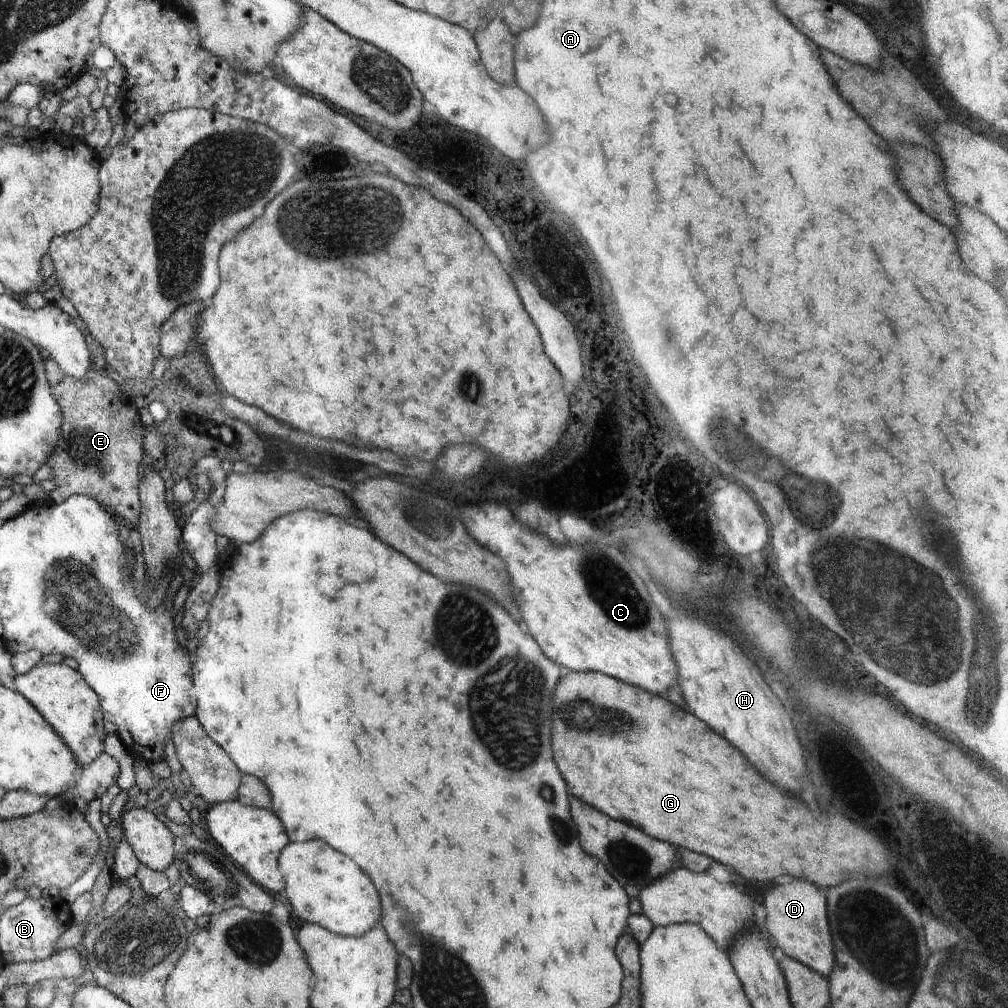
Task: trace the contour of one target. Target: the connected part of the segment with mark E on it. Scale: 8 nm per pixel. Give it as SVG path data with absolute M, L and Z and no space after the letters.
M96 369L88 371L82 380L64 375L56 384L56 396L60 396L64 422L60 425L59 442L45 462L51 468L52 480L56 484L56 488L48 493L48 500L60 504L72 495L86 495L111 509L128 527L138 524L138 466L144 458L143 440L146 428L140 422L137 404L130 404L135 398L124 395L118 383L110 379L104 371Z

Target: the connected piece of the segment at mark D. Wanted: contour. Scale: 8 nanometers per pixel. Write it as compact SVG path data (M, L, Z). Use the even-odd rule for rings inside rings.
M794 880L790 884L778 884L764 898L766 908L766 930L774 938L784 954L805 964L828 978L834 964L833 940L828 930L828 904L826 894L804 880Z

